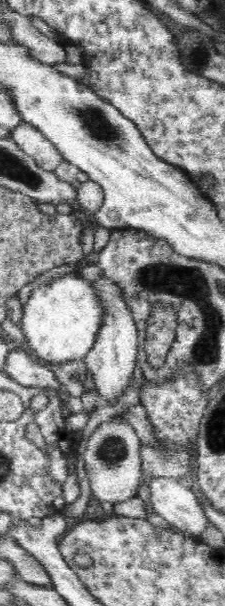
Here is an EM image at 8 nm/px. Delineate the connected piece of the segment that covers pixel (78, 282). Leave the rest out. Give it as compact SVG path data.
M68 273L35 288L22 312L23 332L29 346L45 362L67 362L83 359L97 340L103 324L103 303L97 297L95 282Z

